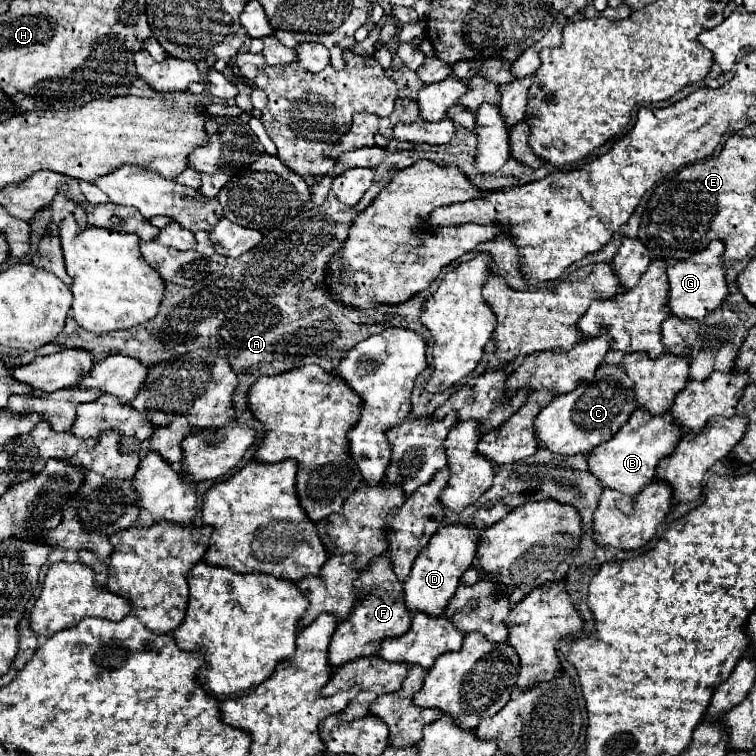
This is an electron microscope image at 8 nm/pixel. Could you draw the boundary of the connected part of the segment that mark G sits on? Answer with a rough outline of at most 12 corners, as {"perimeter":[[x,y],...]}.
{"perimeter":[[725,246],[669,266],[669,308],[701,320],[725,302]]}

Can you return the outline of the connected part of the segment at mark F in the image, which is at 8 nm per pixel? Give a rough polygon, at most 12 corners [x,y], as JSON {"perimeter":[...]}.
{"perimeter":[[389,554],[355,580],[363,600],[337,626],[335,668],[375,656],[413,616]]}

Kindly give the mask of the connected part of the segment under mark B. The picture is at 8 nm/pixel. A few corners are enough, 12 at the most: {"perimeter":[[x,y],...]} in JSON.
{"perimeter":[[637,408],[591,450],[605,488],[637,494],[675,452],[681,430],[669,412]]}

